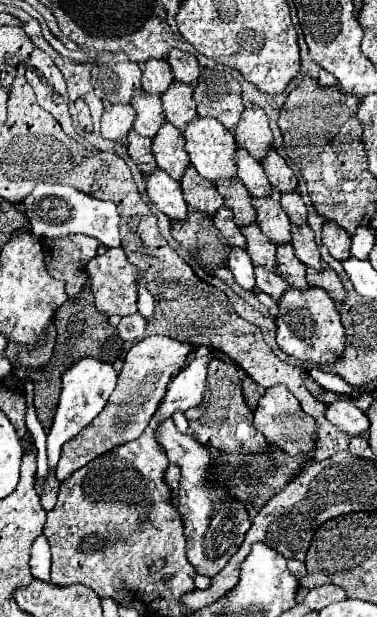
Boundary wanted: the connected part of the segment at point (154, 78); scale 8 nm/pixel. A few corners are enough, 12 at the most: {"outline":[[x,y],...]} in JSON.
{"outline":[[148,59],[142,89],[162,93],[174,75],[168,61]]}

